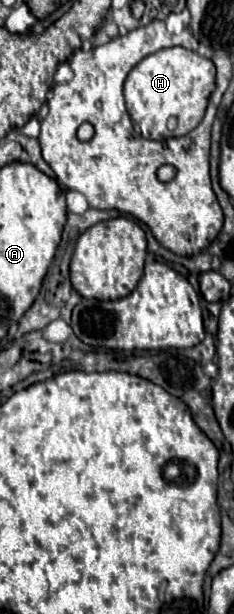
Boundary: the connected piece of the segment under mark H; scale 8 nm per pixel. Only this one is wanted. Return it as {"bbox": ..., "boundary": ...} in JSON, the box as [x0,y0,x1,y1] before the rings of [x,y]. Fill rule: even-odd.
{"bbox":[124,21,216,141],"boundary":[[[152,21],[146,25],[146,55],[126,77],[124,97],[132,121],[140,127],[144,139],[164,141],[170,137],[182,137],[190,133],[204,117],[208,99],[216,89],[216,69],[214,63],[206,57],[200,57],[196,51],[176,47],[190,45],[190,35],[172,35],[166,29],[164,21]],[[174,115],[178,127],[168,131],[166,121]]]}

